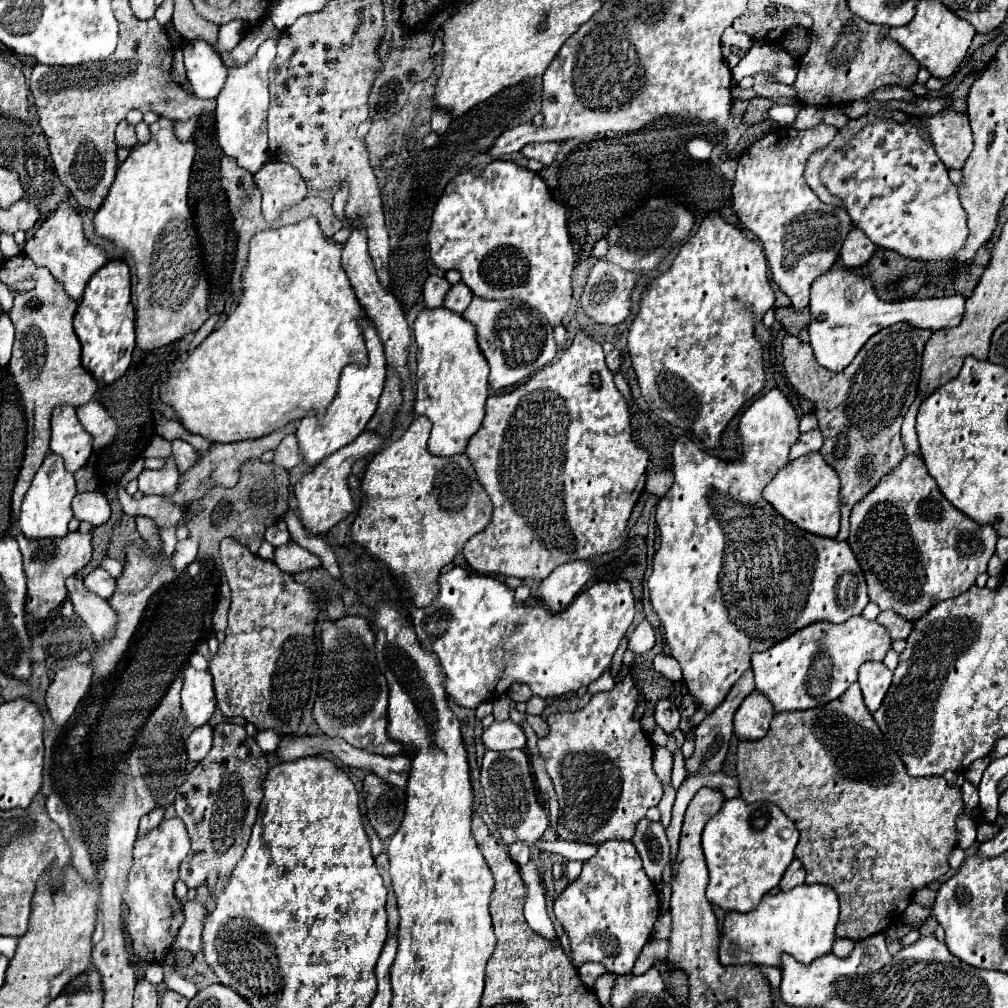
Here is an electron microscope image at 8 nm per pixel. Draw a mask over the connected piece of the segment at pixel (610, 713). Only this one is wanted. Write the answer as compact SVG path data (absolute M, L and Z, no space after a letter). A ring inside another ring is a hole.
M626 676L610 692L594 694L582 710L546 718L550 732L538 740L538 748L558 794L562 840L596 846L608 840L630 840L646 810L660 802L662 782L652 770L652 744L632 718L636 700L638 690Z

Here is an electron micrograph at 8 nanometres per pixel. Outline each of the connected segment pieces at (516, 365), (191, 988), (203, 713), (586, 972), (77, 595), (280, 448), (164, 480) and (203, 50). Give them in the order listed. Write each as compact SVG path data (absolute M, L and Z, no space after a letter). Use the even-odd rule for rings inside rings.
M472 300L468 310L462 314L468 322L472 322L478 330L478 344L484 358L490 364L490 386L494 392L512 388L522 382L536 370L544 368L556 358L556 342L552 336L552 326L542 320L534 310L526 308L520 302L504 302L504 300ZM506 322L506 334L500 330L500 324Z
M166 966L163 968L163 972L163 982L165 983L166 987L171 990L176 990L178 994L182 994L182 996L186 996L186 998L194 998L194 996L196 996L198 988L196 988L194 984L190 984L190 982L186 982L186 980L183 980L178 976L172 976L172 972L177 972L175 967Z
M188 666L184 670L184 684L182 684L182 712L186 722L194 728L204 726L216 708L214 684L208 670L194 670Z
M584 964L580 970L578 970L578 974L583 982L583 984L587 988L592 988L595 980L604 974L607 974L608 971L605 968L600 968L598 964Z
M76 576L68 578L68 594L74 604L76 614L90 628L94 642L102 644L102 642L112 640L116 624L118 624L118 614L112 612L110 604L102 600L100 596L88 592L88 588L84 588L82 580L78 580Z
M288 434L276 448L274 448L274 458L272 464L276 468L290 470L300 462L300 454L296 454L296 436Z
M172 460L166 462L162 470L142 470L138 476L138 486L142 494L156 494L156 496L174 496L176 492L176 482L178 482L178 470Z
M188 40L184 46L184 66L188 82L198 98L214 100L226 82L226 70L220 56L204 40Z

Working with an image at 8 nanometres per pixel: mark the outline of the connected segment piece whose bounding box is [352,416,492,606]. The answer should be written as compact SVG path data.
M418 416L406 432L384 446L368 464L362 476L362 490L368 502L362 504L352 524L352 540L362 544L372 556L380 558L390 572L398 578L398 586L404 596L416 606L428 606L438 594L438 576L442 566L454 560L464 544L478 532L482 532L492 520L492 500L478 482L474 466L466 454L450 458L432 456L426 448L432 424L426 416Z

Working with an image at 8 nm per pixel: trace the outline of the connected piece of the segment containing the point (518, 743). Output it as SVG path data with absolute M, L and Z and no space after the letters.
M506 720L506 722L494 722L490 728L484 730L482 734L482 742L488 750L522 750L526 748L526 736L524 736L524 730L514 724L512 720Z

